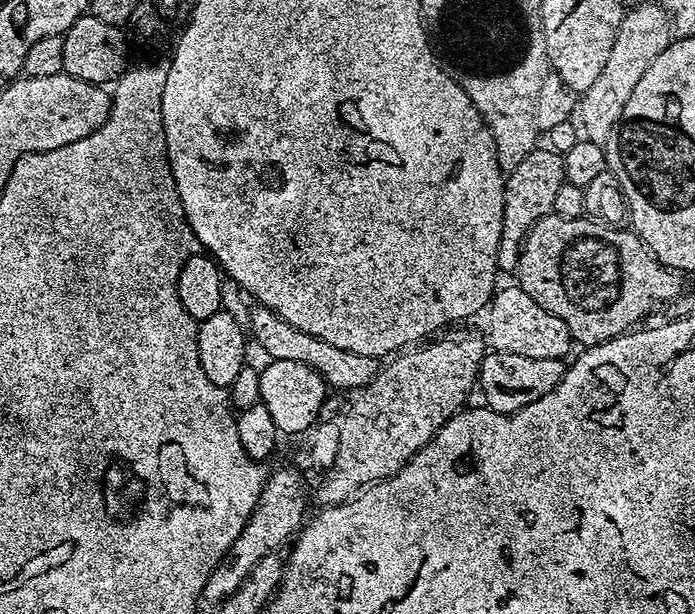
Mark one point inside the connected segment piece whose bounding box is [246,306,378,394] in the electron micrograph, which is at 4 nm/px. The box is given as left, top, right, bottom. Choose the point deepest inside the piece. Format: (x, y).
(341, 371)

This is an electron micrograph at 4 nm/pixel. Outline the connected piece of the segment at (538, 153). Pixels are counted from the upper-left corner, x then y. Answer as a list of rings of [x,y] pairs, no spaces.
[[[537,146],[530,154],[526,154],[526,158],[514,171],[507,173],[504,181],[502,234],[498,242],[496,259],[496,267],[501,273],[515,273],[516,264],[520,260],[520,250],[524,247],[524,239],[542,217],[552,212],[554,198],[558,195],[558,186],[565,182],[564,157],[548,146]]]

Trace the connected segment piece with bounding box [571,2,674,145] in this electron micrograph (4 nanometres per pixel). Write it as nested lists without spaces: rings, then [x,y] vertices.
[[[659,3],[640,4],[637,8],[629,7],[618,26],[618,34],[614,34],[614,46],[610,49],[610,58],[606,66],[602,66],[602,74],[585,92],[579,93],[572,111],[572,123],[578,140],[607,144],[610,134],[622,118],[622,110],[626,110],[626,102],[630,102],[630,94],[634,94],[634,86],[638,86],[642,74],[650,70],[650,62],[662,54],[674,39],[674,29],[667,12]]]

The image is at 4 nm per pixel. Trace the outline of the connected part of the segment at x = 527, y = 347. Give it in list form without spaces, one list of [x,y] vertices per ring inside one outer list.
[[[518,286],[501,287],[488,301],[486,317],[488,321],[482,327],[482,335],[487,347],[494,352],[523,354],[525,358],[554,358],[564,360],[567,352],[574,348],[574,341],[566,322],[554,318],[550,310],[542,310],[526,290]]]

